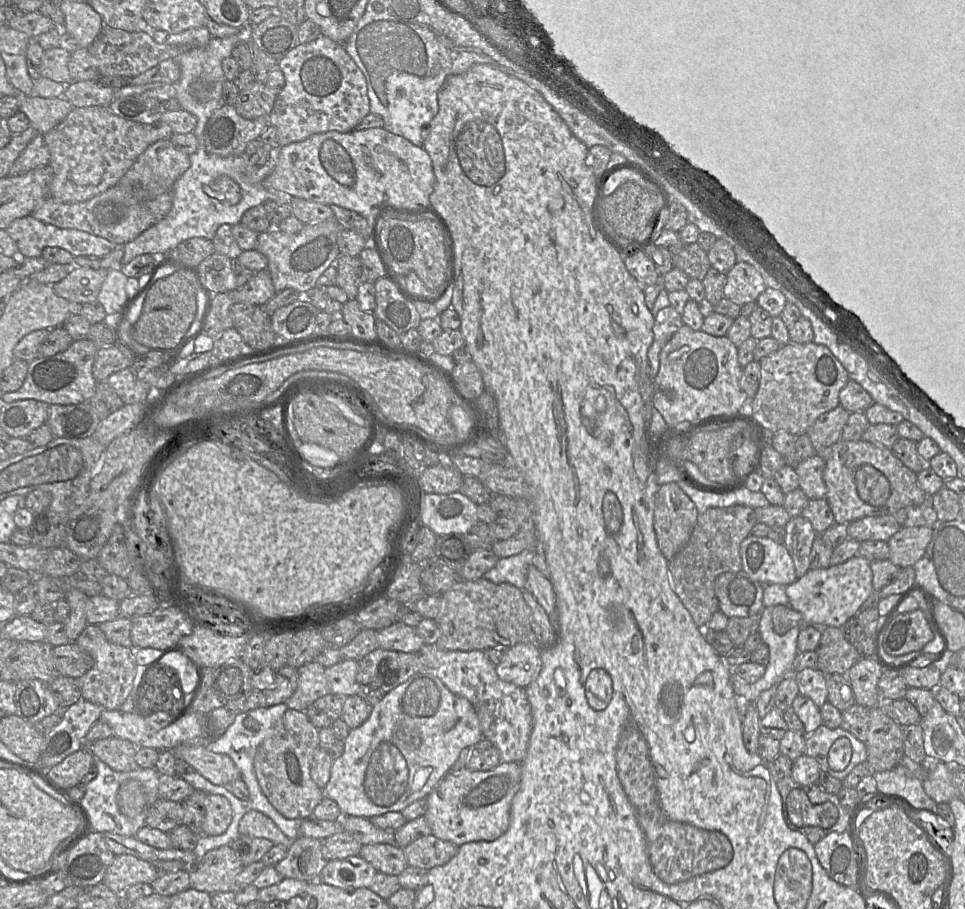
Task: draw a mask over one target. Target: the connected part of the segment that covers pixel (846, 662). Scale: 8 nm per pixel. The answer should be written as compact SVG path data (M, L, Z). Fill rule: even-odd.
M839 627L822 628L821 639L815 651L816 668L825 675L847 675L850 668L859 660L854 644L845 638Z

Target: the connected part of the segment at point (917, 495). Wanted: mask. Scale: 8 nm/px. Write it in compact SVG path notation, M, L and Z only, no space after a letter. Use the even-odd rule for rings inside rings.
M858 441L836 442L825 454L823 479L825 499L838 524L850 524L868 516L894 515L905 507L916 507L930 500L918 485L917 473L906 467L889 448Z

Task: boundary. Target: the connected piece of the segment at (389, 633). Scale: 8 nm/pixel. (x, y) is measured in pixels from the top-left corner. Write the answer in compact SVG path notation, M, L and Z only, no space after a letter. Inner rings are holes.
M401 621L376 631L378 648L401 652L417 652L424 644L416 628Z

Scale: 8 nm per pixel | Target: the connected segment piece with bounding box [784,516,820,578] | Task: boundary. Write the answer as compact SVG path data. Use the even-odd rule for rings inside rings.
M802 516L791 518L785 525L784 545L789 552L798 578L810 570L810 553L817 537L810 521Z

